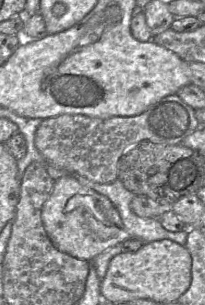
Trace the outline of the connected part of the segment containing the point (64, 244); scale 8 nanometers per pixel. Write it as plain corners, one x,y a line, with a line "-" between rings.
69,176
55,181
42,208
42,221
49,238
59,251
87,262
130,239
118,210
109,198
82,186

